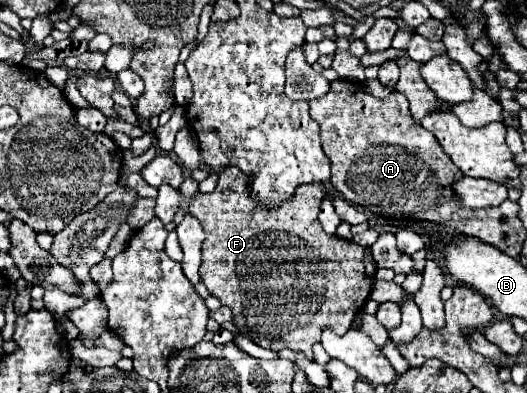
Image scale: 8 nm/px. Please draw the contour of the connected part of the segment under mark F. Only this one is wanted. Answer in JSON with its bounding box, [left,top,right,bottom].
[189,167,375,355]

